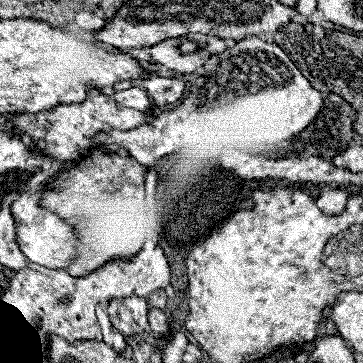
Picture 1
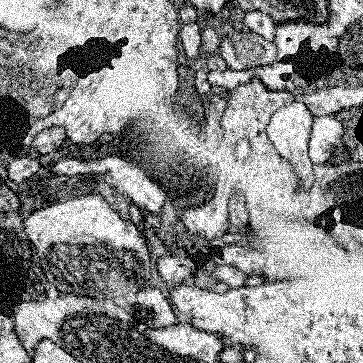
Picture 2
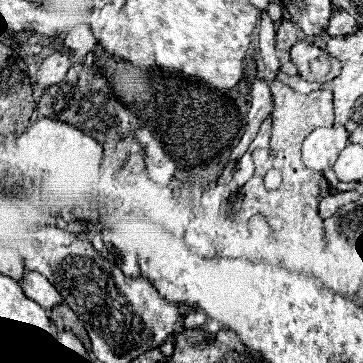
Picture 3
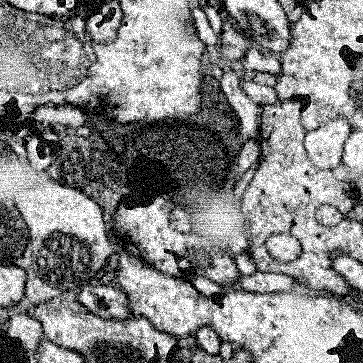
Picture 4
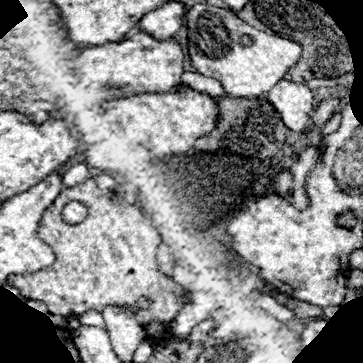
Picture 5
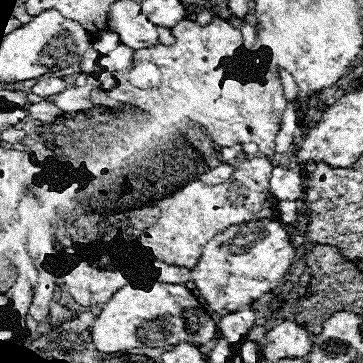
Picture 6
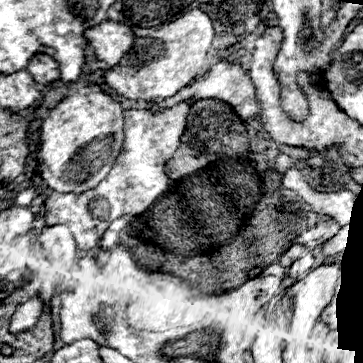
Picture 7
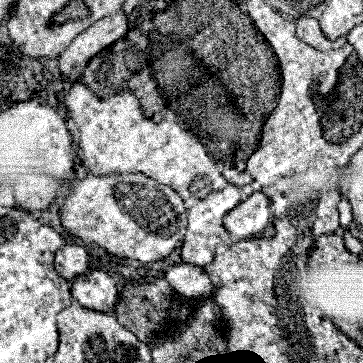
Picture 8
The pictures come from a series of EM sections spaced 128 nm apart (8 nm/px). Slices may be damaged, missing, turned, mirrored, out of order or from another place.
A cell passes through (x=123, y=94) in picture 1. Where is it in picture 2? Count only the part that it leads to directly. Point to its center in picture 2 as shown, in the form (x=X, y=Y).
(x=231, y=276)

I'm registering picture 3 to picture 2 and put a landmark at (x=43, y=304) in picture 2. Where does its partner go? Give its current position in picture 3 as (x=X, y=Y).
(x=38, y=239)

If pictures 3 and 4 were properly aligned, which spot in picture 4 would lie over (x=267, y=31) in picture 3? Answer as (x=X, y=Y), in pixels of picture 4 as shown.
(x=219, y=53)

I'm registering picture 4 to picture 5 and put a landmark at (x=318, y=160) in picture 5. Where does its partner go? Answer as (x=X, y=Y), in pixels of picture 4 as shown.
(x=75, y=87)

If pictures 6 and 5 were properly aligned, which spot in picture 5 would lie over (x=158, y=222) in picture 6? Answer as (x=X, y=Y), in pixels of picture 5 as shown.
(x=204, y=139)

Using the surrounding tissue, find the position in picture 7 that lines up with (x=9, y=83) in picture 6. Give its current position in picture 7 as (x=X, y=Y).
(x=325, y=256)

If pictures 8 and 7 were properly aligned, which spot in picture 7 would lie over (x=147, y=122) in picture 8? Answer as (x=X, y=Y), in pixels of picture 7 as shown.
(x=174, y=162)

